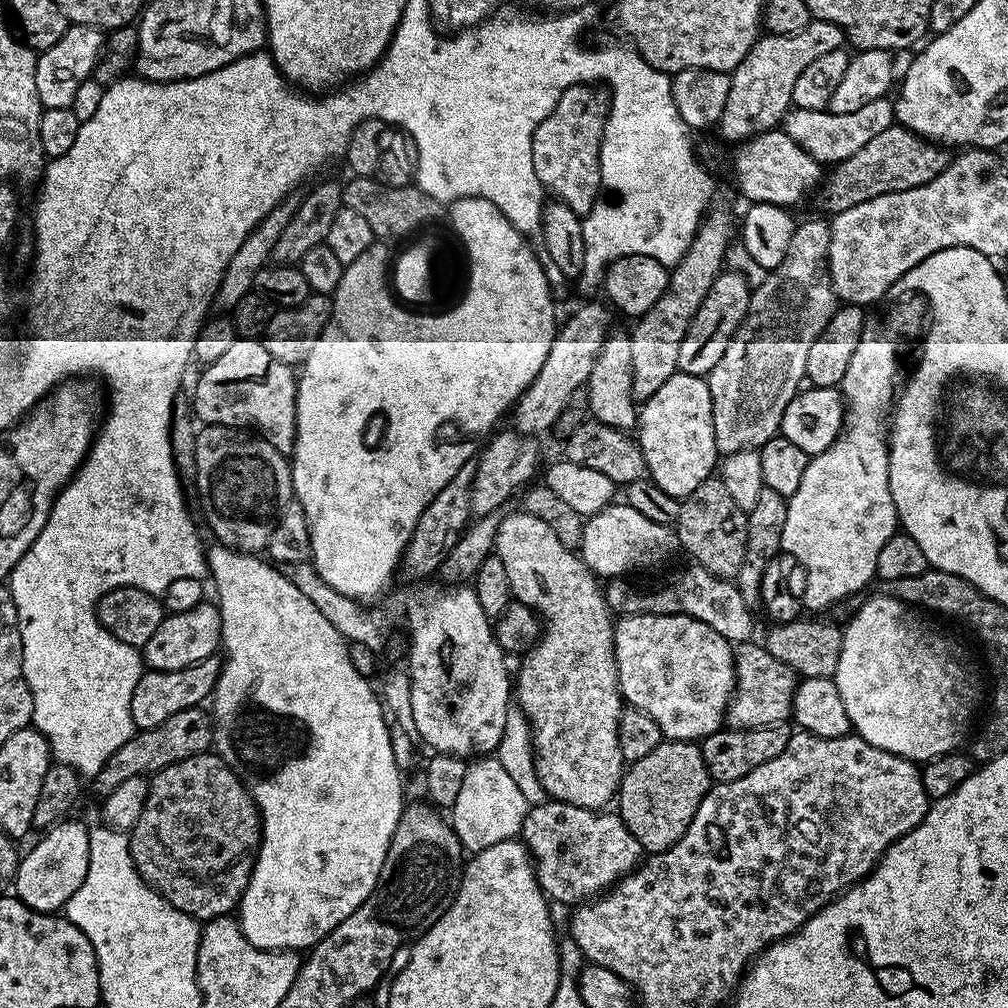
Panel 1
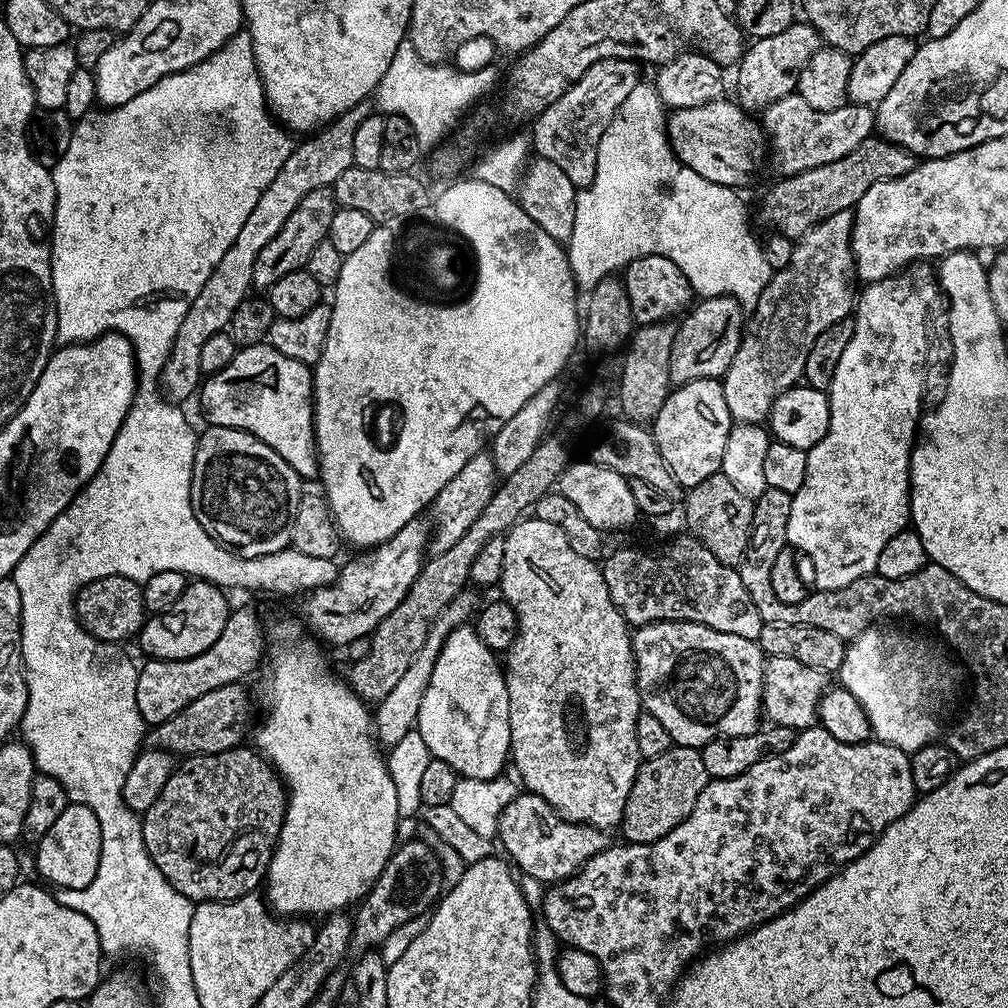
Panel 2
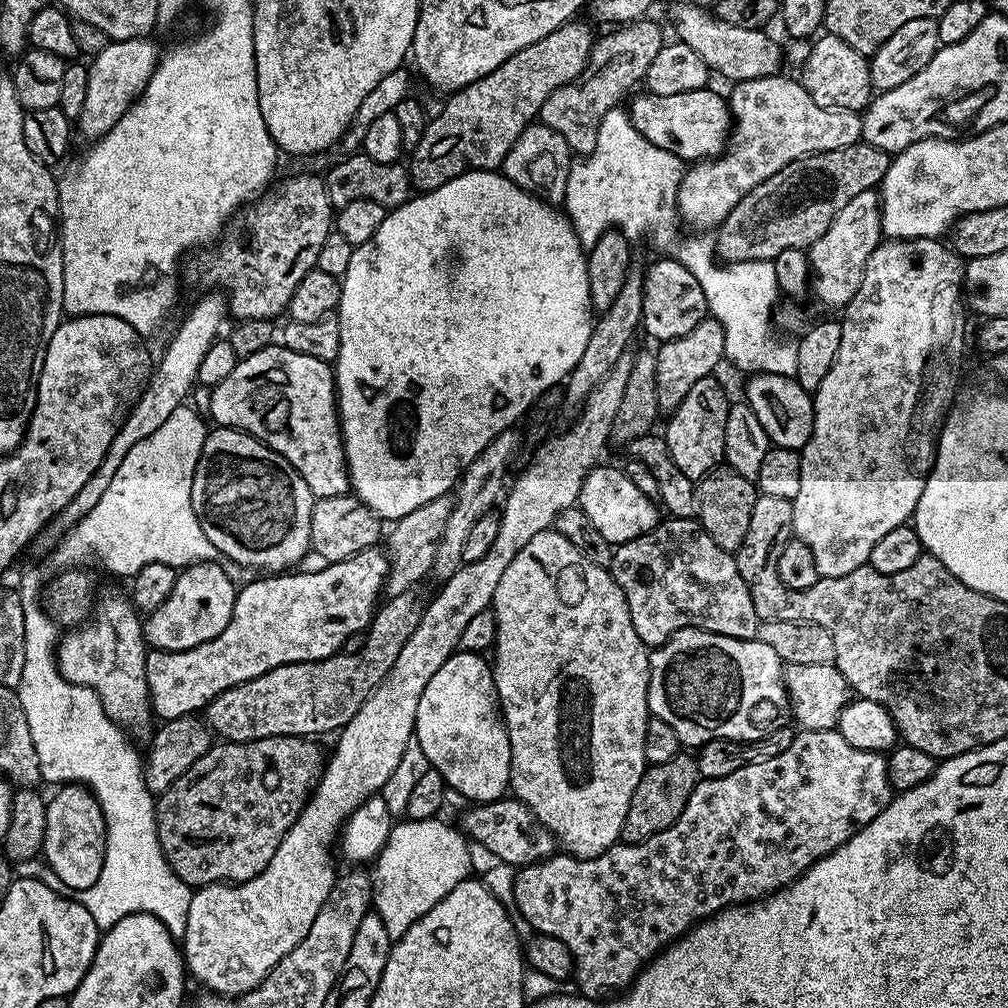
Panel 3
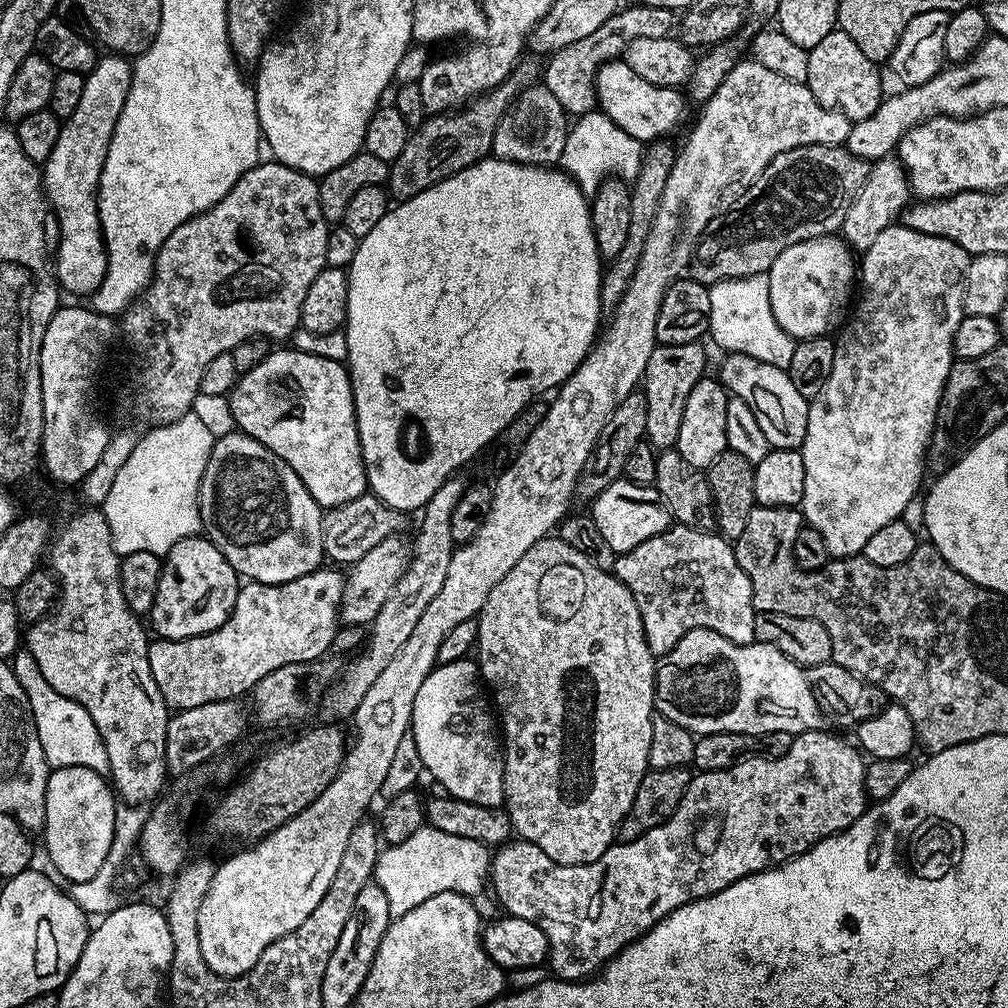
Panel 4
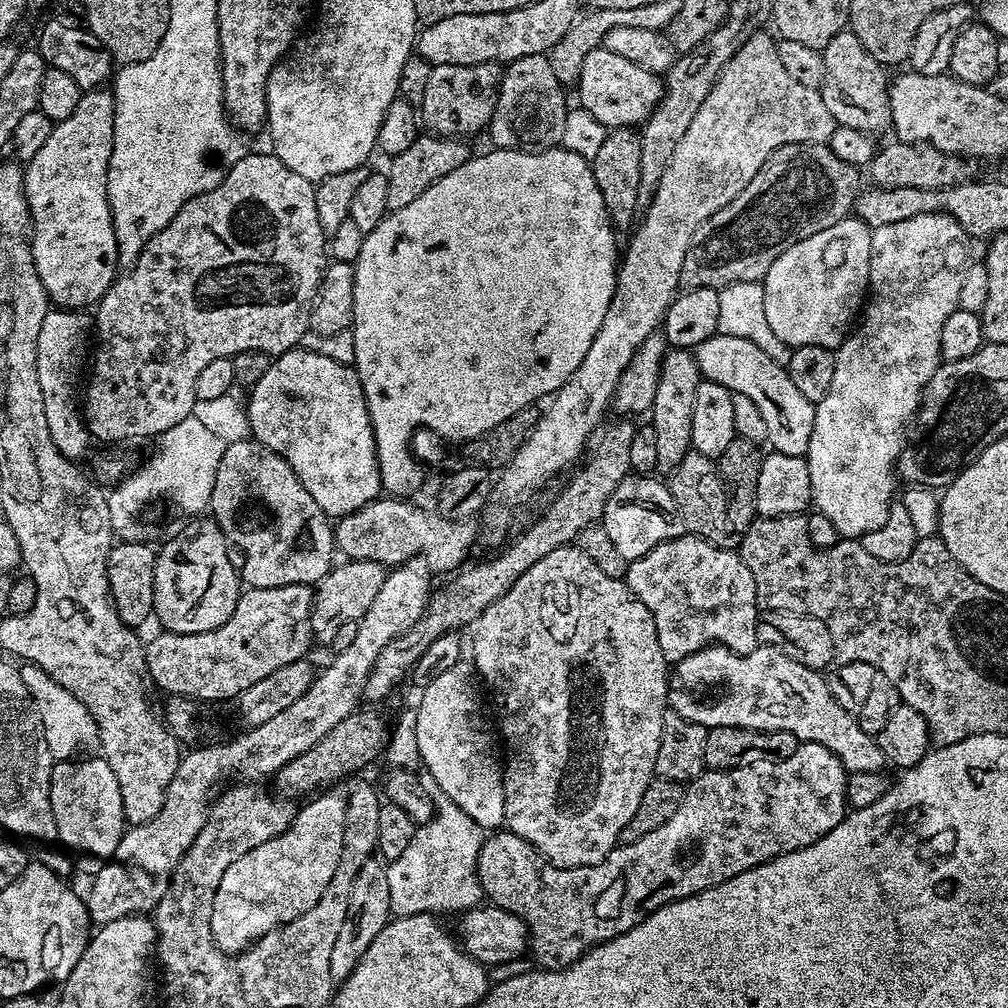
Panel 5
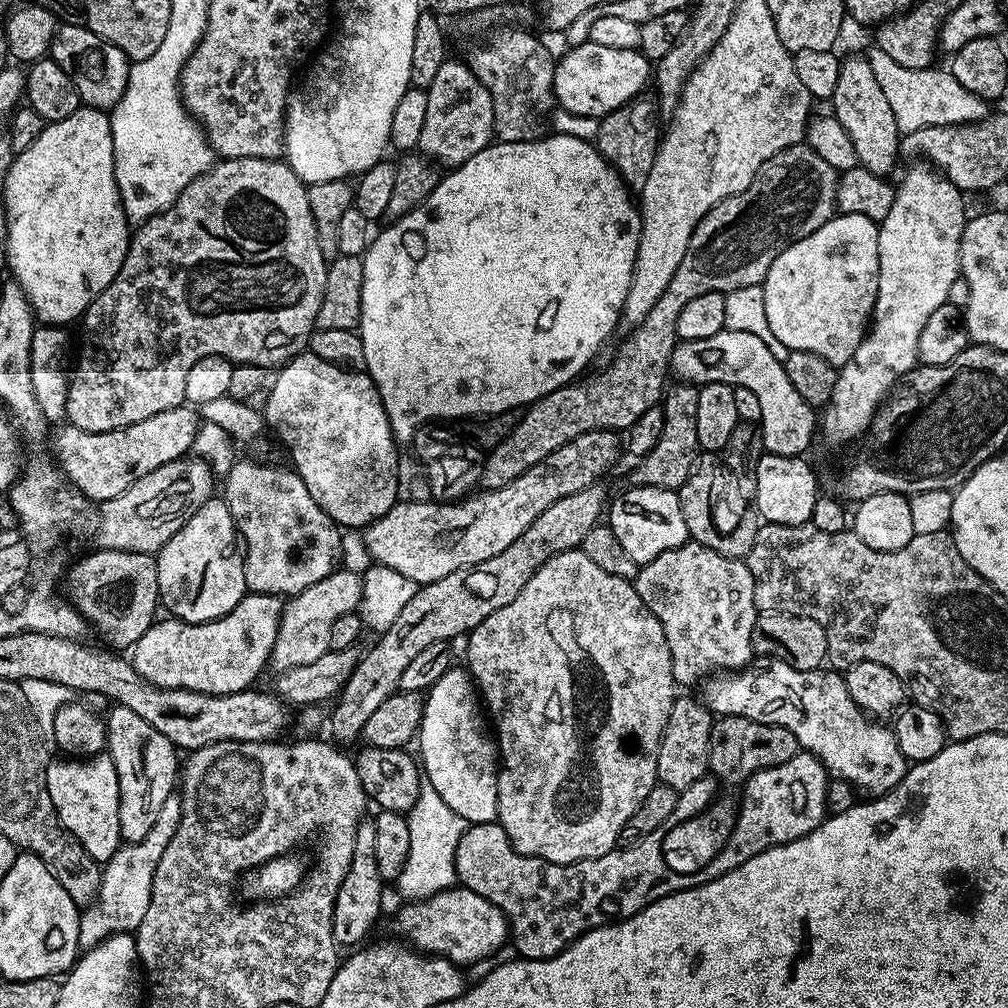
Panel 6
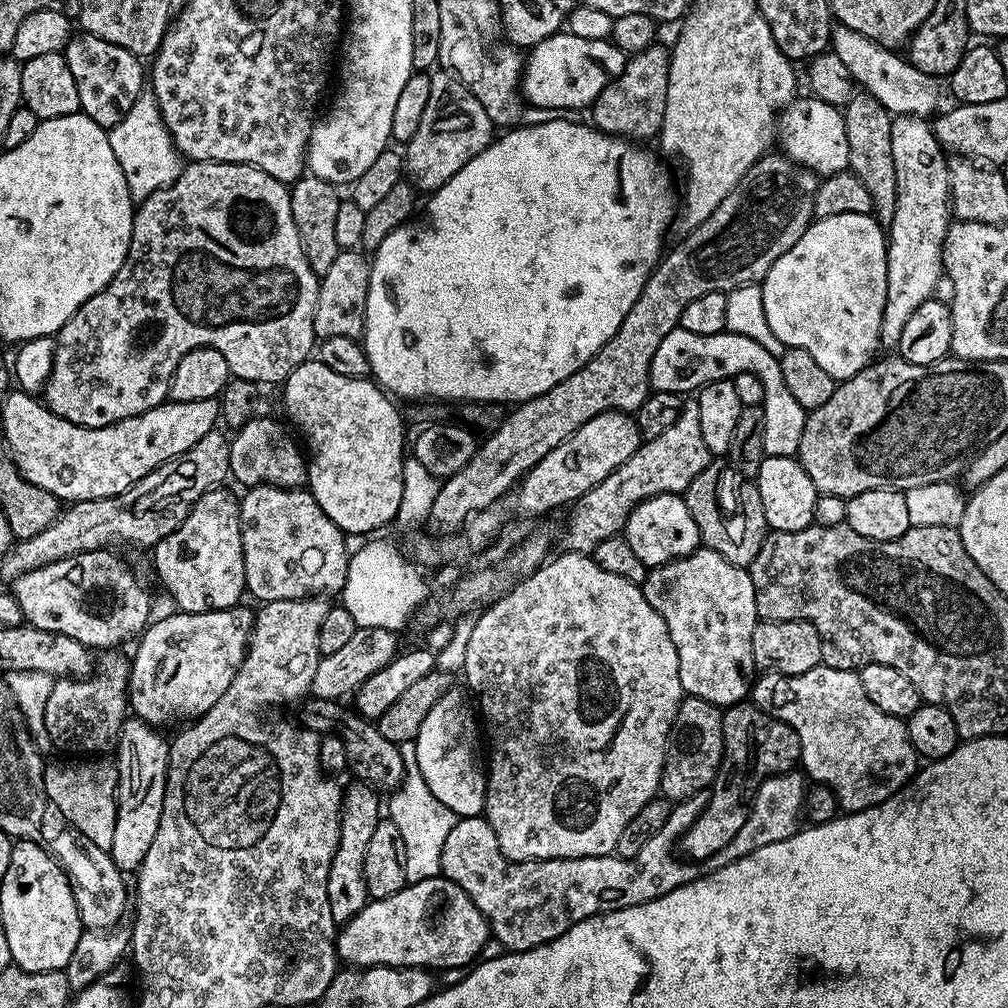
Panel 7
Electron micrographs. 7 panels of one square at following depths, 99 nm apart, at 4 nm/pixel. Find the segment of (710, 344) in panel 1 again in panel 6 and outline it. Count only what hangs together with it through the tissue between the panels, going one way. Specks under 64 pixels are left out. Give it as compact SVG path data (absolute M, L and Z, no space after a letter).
M676 382L665 391L662 397L664 425L662 438L658 438L658 446L650 450L650 454L639 461L640 464L632 472L631 483L646 488L671 488L679 490L686 478L698 463L701 451L698 442L698 394L700 388L694 384Z

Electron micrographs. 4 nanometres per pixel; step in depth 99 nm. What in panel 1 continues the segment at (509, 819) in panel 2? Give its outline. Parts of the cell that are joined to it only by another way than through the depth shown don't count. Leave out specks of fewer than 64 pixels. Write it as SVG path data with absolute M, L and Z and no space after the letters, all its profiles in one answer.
M548 798L543 804L529 807L522 831L522 842L532 855L539 882L544 895L549 901L560 904L579 906L605 892L618 883L624 876L629 876L642 863L642 849L638 838L622 822L622 818L612 810L593 810L567 804L561 800Z

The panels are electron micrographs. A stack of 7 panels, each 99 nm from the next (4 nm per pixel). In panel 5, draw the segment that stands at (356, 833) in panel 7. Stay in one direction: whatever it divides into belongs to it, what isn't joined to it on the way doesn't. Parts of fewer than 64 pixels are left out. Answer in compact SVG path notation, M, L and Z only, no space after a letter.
M373 858L362 862L362 870L358 870L358 878L354 878L354 887L350 889L350 906L346 906L346 922L342 922L342 931L334 942L334 951L330 954L330 974L333 981L342 982L358 966L362 954L382 934L390 917L393 915L390 906L390 878L385 861Z

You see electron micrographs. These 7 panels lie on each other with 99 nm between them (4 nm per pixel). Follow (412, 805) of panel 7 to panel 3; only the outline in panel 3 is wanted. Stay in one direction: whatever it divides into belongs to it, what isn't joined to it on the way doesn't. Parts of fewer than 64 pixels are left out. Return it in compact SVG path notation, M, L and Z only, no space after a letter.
M433 818L430 820L409 820L393 823L388 840L384 843L379 856L374 861L374 867L371 869L372 877L372 908L382 918L386 926L386 934L390 934L392 941L398 941L422 914L426 914L435 904L442 902L458 882L469 879L473 871L471 858L468 853L469 841L465 833L459 827L451 828L448 824L443 824L443 819Z

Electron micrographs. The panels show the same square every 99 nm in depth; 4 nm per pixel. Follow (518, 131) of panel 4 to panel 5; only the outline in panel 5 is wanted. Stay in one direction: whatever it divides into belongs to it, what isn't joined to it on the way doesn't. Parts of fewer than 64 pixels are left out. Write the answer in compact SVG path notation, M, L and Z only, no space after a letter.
M547 55L511 61L503 69L494 114L486 129L487 135L492 135L491 143L497 148L523 152L544 152L557 147L565 139L564 131L568 128L568 100L564 92L565 85L554 78Z

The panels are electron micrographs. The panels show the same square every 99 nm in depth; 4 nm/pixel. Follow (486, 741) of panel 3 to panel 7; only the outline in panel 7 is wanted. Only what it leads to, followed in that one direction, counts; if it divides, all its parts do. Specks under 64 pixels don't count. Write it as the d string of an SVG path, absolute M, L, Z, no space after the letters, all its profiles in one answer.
M459 687L449 688L438 702L426 714L422 726L414 741L416 746L416 768L422 774L426 786L430 786L430 794L442 802L458 818L462 816L478 816L484 811L486 790L488 789L488 770L485 757L480 757L480 736L482 740L482 724L478 719L477 709L467 691L459 692Z

